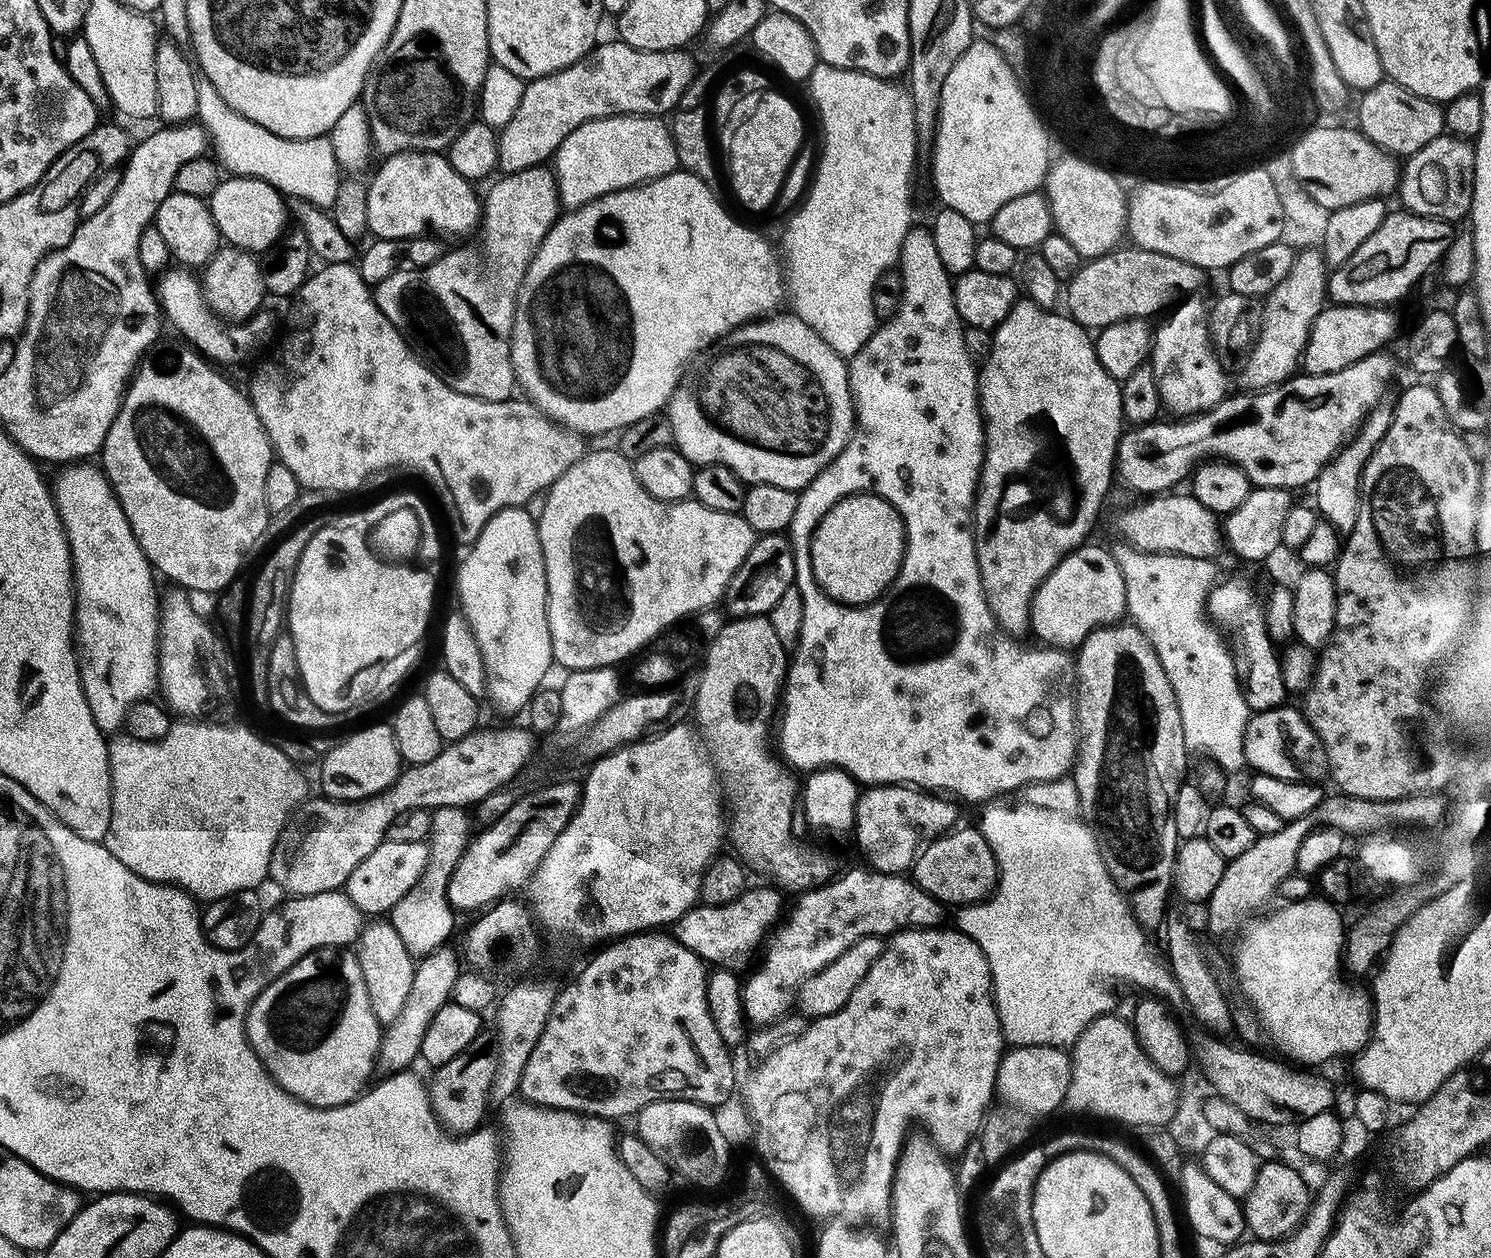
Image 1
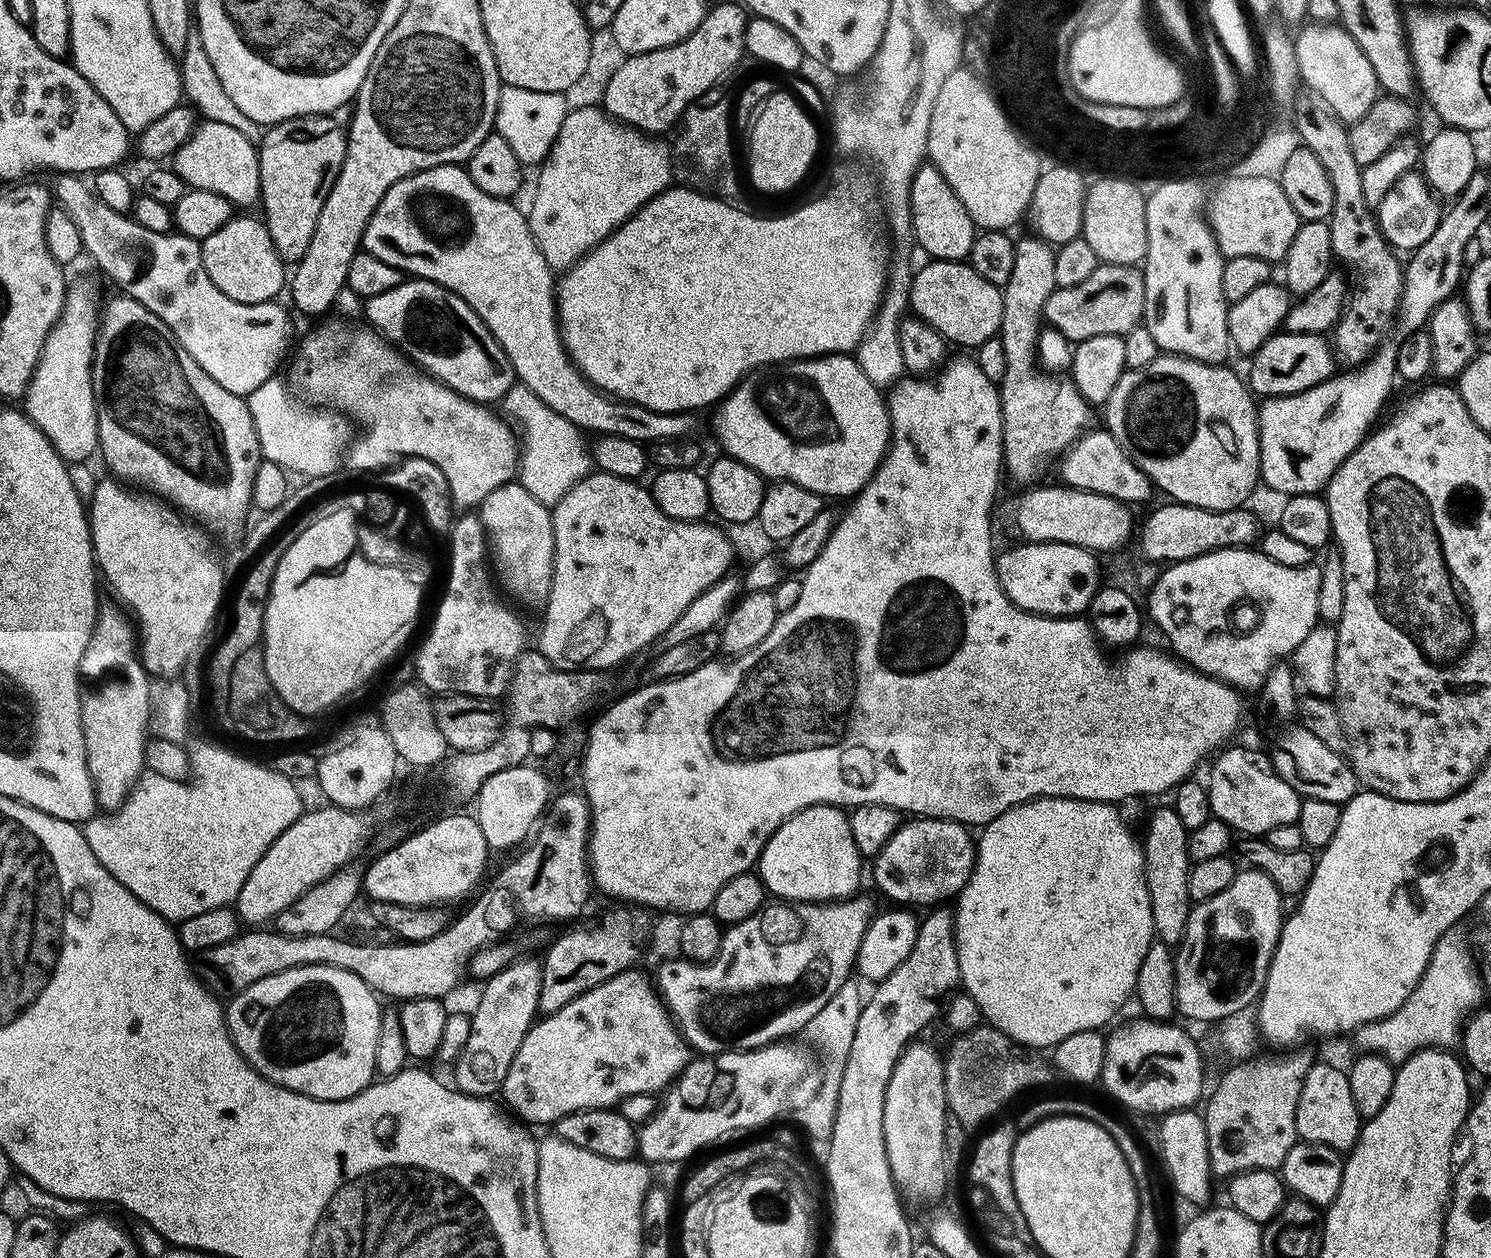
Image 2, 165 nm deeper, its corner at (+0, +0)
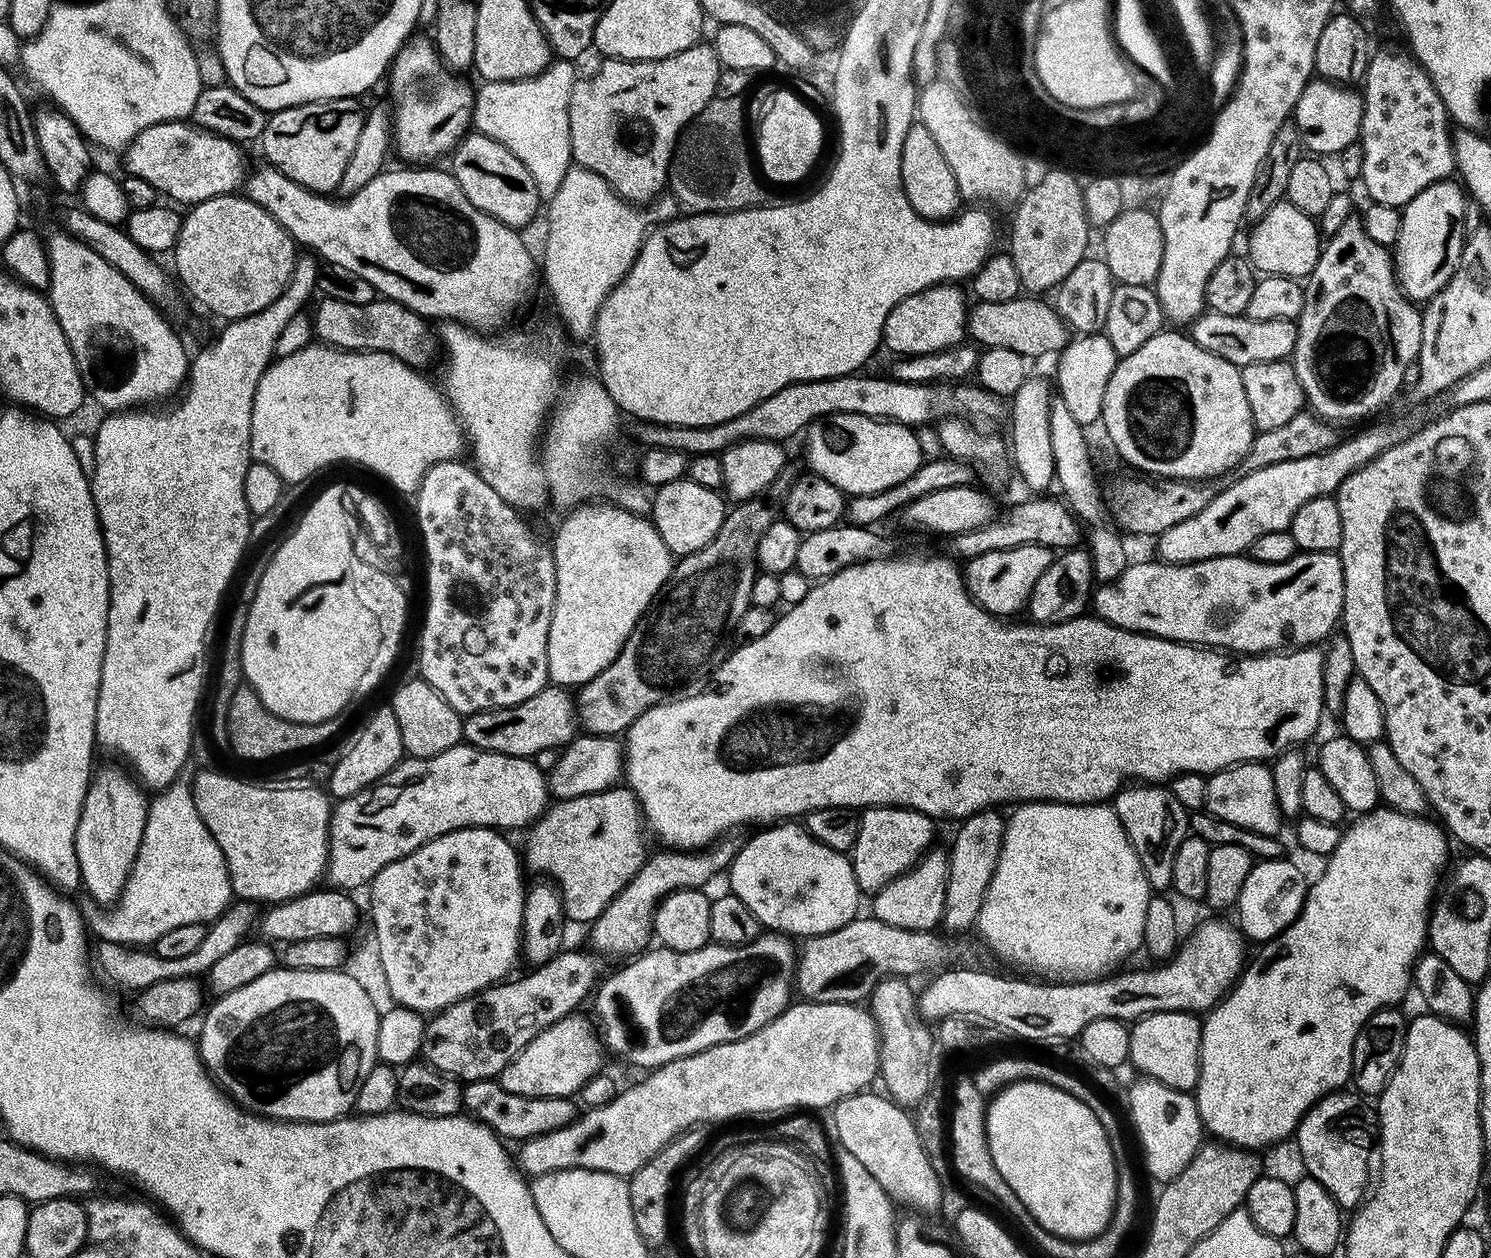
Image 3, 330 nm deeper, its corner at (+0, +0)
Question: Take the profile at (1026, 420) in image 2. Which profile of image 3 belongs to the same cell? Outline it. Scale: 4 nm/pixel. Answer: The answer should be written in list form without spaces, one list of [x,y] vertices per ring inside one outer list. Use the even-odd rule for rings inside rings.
[[[1063,167],[1048,172],[1036,185],[1029,187],[1021,195],[1015,205],[1016,213],[1012,216],[1012,248],[1010,255],[1014,266],[1018,266],[1018,278],[1021,289],[1028,294],[1051,293],[1078,266],[1078,262],[1086,259],[1084,252],[1088,248],[1088,232],[1090,225],[1088,215],[1084,212],[1084,190],[1081,181],[1076,181]]]

